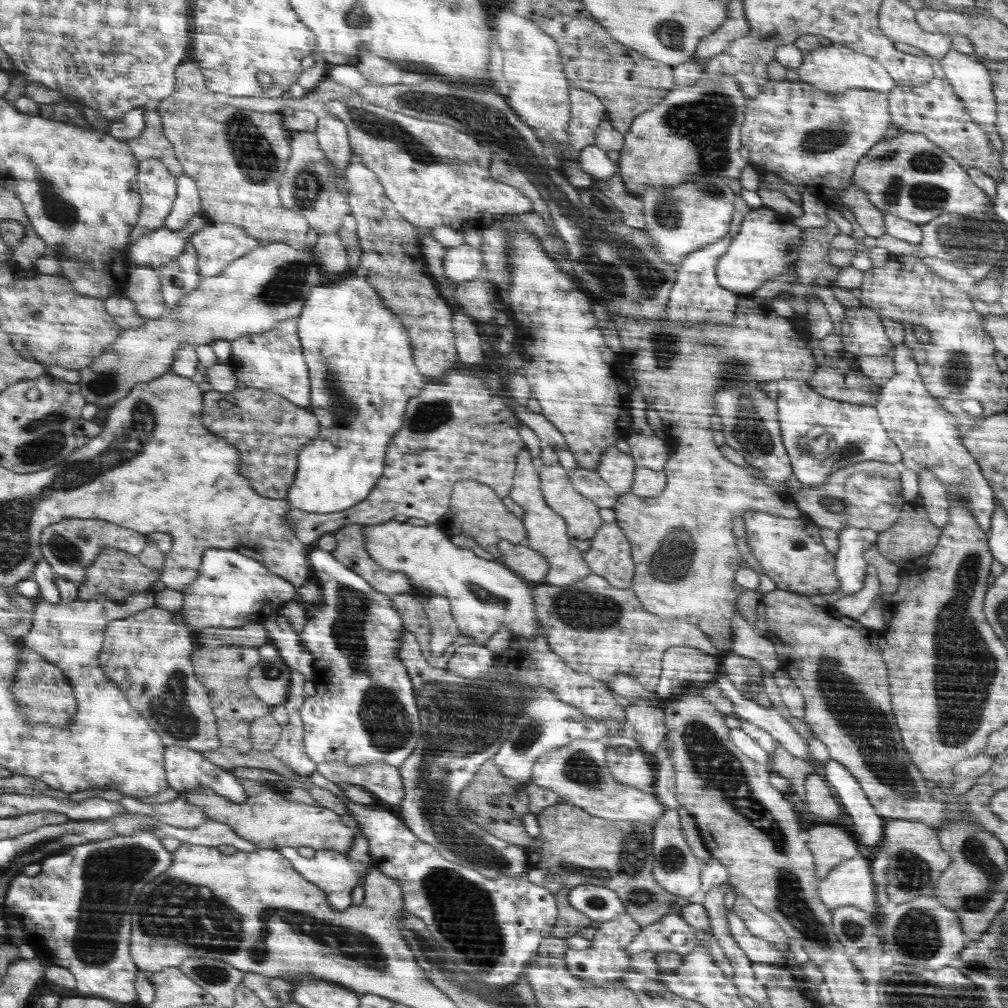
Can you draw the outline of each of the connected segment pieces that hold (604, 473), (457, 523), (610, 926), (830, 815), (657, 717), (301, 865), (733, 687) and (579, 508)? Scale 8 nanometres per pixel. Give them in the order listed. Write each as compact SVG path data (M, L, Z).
M610 446L600 456L596 473L614 490L614 493L625 495L632 488L634 472L637 470L634 465L630 453L620 452L616 446Z
M462 480L454 486L448 514L440 518L436 524L449 538L455 534L465 534L475 539L483 550L493 554L493 558L496 558L494 544L498 540L509 540L517 544L526 538L525 524L522 524L522 520L518 520L512 512L506 510L506 506L502 504L502 500L490 485L481 484L476 480Z
M628 913L614 920L601 922L596 929L590 948L586 948L586 950L569 950L564 954L563 960L574 976L590 984L606 988L608 982L622 978L630 970L631 955L622 948L626 948L626 944L630 944L640 931L641 926L638 922L632 920Z
M821 771L820 776L816 772L810 776L810 780L806 780L806 804L806 812L812 812L814 816L826 820L836 820L843 810Z
M636 699L625 707L627 728L638 740L642 750L652 757L669 728L664 726L664 710L652 700Z
M358 831L355 847L350 854L336 852L334 850L316 851L313 858L304 858L300 856L296 848L284 847L279 850L282 857L290 862L291 865L301 874L305 880L320 888L329 899L329 905L332 908L344 911L345 908L353 904L353 892L360 884L361 878L369 868L373 868L373 860L369 854L369 844L366 835Z
M720 672L712 683L720 687L725 698L729 698L733 702L734 716L743 718L769 732L782 747L788 749L794 756L814 760L807 739L802 738L778 711L757 705L752 698L745 699L740 694L741 689L723 672Z
M543 445L538 456L538 473L541 476L541 487L544 493L546 504L557 513L561 513L568 525L568 535L572 538L572 545L579 551L586 552L592 547L592 542L602 526L602 518L596 512L596 506L589 498L582 496L568 480L566 470L560 466L554 449Z

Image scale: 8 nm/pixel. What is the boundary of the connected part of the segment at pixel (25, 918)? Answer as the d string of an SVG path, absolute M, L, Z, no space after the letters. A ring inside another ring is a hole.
M148 831L71 847L45 859L39 876L22 874L16 877L11 884L6 907L25 924L28 944L40 956L53 965L74 972L80 995L100 996L139 1006L137 980L142 969L132 956L133 916L146 886L169 871L176 859L174 853L164 848L161 839Z

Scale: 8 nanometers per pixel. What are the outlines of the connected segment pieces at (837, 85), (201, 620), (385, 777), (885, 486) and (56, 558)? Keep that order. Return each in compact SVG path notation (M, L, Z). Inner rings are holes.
M830 43L828 46L803 55L802 64L796 69L796 72L800 76L800 81L813 84L816 88L831 93L870 89L888 94L896 86L893 77L871 56L856 52L840 43Z
M222 548L205 552L202 573L184 591L186 604L181 611L184 620L197 635L210 627L233 629L248 624L263 625L271 615L278 613L282 604L297 596L295 585L246 554L239 549Z
M336 760L321 762L317 772L334 783L363 786L388 807L400 804L405 798L404 778L399 767L379 760L368 764L342 764Z
M864 461L840 468L824 481L824 485L806 486L800 491L791 489L791 496L803 512L803 516L819 527L840 532L842 527L853 526L870 529L877 534L892 528L904 510L901 469L890 463Z
M68 518L44 530L42 550L56 577L64 577L82 584L86 582L89 568L105 548L119 548L140 556L148 545L145 534L115 522L102 519Z

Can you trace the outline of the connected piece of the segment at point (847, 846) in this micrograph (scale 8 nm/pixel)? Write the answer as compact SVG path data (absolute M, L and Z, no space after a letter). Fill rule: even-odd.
M816 826L809 830L807 842L816 858L817 876L826 878L837 864L844 863L858 854L856 842L836 826Z

